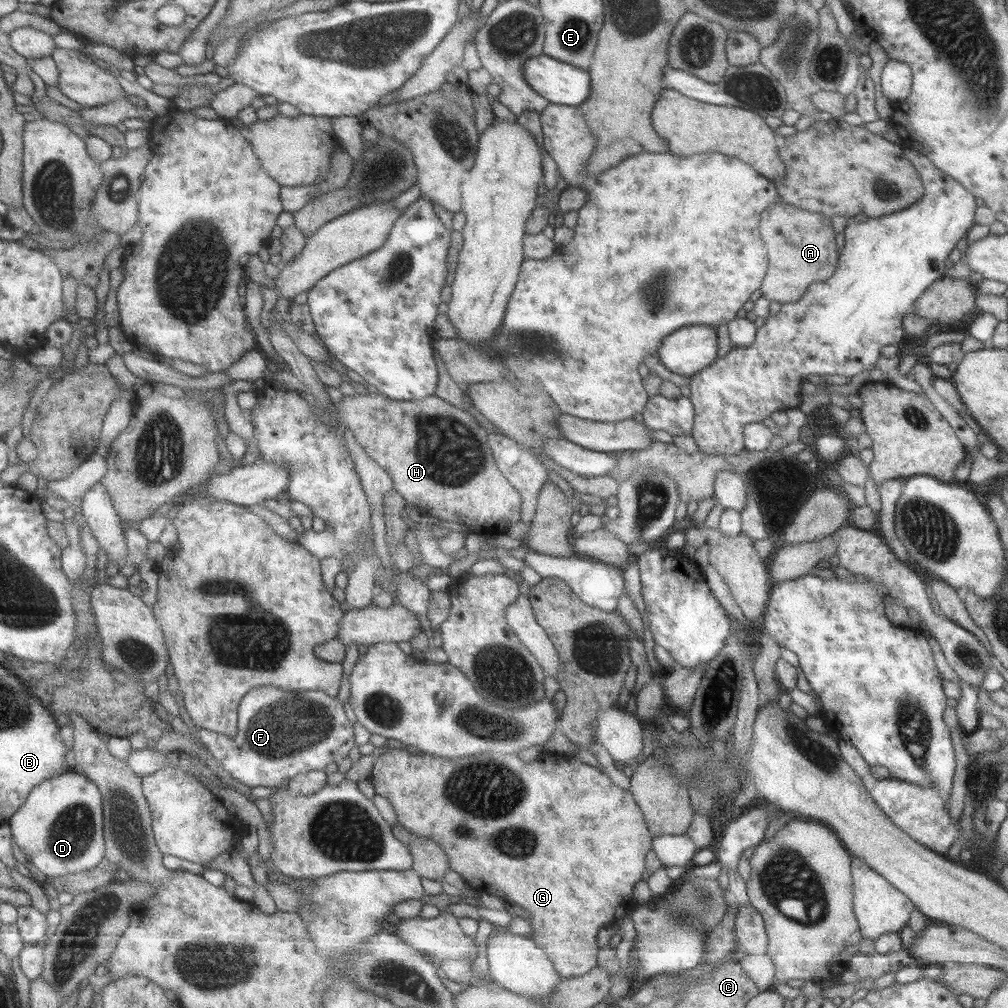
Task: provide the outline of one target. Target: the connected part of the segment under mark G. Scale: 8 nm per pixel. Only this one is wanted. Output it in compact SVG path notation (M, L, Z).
M391 748L384 750L374 761L372 774L369 777L376 790L375 794L385 796L397 811L400 823L411 831L411 834L431 839L438 843L449 859L450 869L460 874L469 886L480 892L486 892L512 904L517 904L526 911L532 932L530 938L545 951L547 958L553 963L553 968L562 978L581 976L596 966L596 956L599 948L595 943L595 935L601 927L615 925L639 905L632 897L633 886L641 880L645 870L645 854L651 848L651 834L647 828L640 808L635 804L633 795L619 789L611 783L600 770L587 765L574 756L560 755L546 749L531 762L525 764L517 756L501 756L501 754L479 754L471 758L445 760L433 758L429 754L411 755L405 749Z

